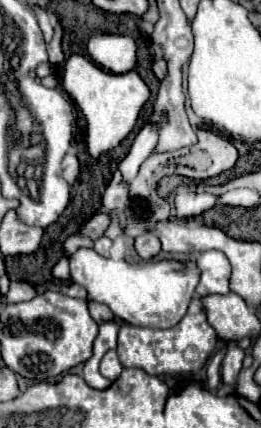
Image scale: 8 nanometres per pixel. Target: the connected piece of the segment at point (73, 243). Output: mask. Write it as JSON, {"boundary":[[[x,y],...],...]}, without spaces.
{"boundary":[[[73,234],[67,238],[67,242],[63,244],[65,248],[65,256],[71,256],[73,252],[77,252],[79,248],[93,248],[93,240],[87,238],[87,236],[79,236],[79,234]]]}

